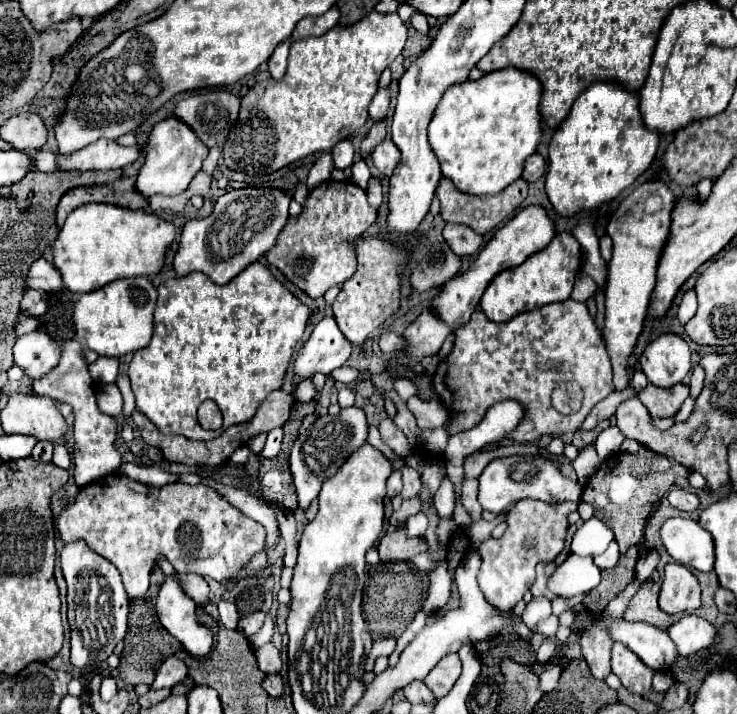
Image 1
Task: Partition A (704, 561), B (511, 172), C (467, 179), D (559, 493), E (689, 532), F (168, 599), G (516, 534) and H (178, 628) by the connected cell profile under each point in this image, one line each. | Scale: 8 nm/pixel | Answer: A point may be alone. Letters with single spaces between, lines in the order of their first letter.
A E
B C
D
F H
G

